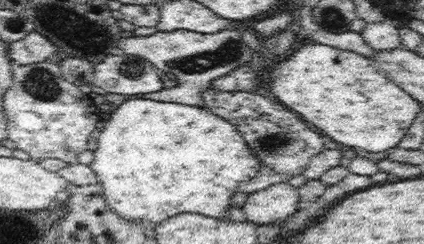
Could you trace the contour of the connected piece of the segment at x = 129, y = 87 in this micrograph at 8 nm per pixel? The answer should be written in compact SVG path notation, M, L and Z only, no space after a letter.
M124 53L121 55L106 56L100 64L93 65L94 67L94 82L96 86L100 86L107 93L126 94L150 94L157 93L163 82L160 80L160 73L155 66L148 62L145 58Z

